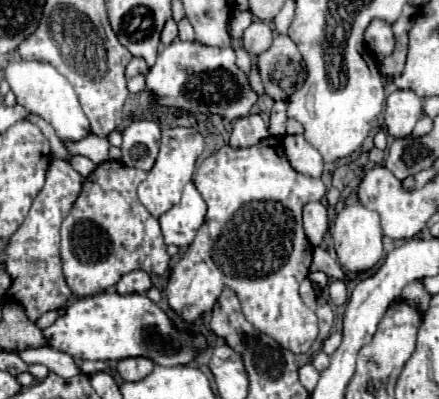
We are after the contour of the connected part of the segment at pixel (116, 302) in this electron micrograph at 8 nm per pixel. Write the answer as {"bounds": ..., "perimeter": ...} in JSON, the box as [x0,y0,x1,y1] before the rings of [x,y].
{"bounds":[42,292,206,366],"perimeter":[[[102,292],[88,298],[78,298],[66,306],[66,312],[58,316],[58,320],[42,330],[48,344],[60,352],[70,354],[76,360],[122,360],[132,356],[146,356],[160,366],[180,366],[194,360],[194,356],[204,350],[206,338],[204,336],[190,336],[172,328],[168,316],[144,294],[118,294],[118,292]]]}

